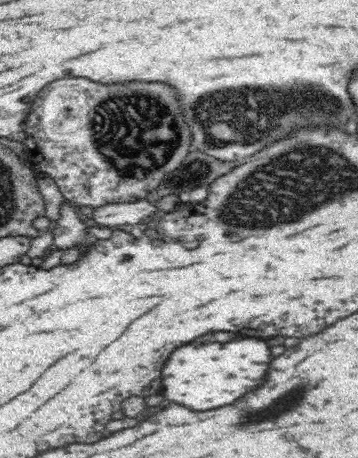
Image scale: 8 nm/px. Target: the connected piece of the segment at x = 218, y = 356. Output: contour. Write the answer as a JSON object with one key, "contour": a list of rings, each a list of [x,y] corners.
{"contour":[[[240,339],[232,343],[202,343],[202,345],[180,345],[164,361],[160,371],[162,395],[166,399],[184,405],[192,411],[208,411],[216,407],[230,405],[250,387],[258,385],[256,381],[266,373],[270,361],[270,351],[264,341]]]}

